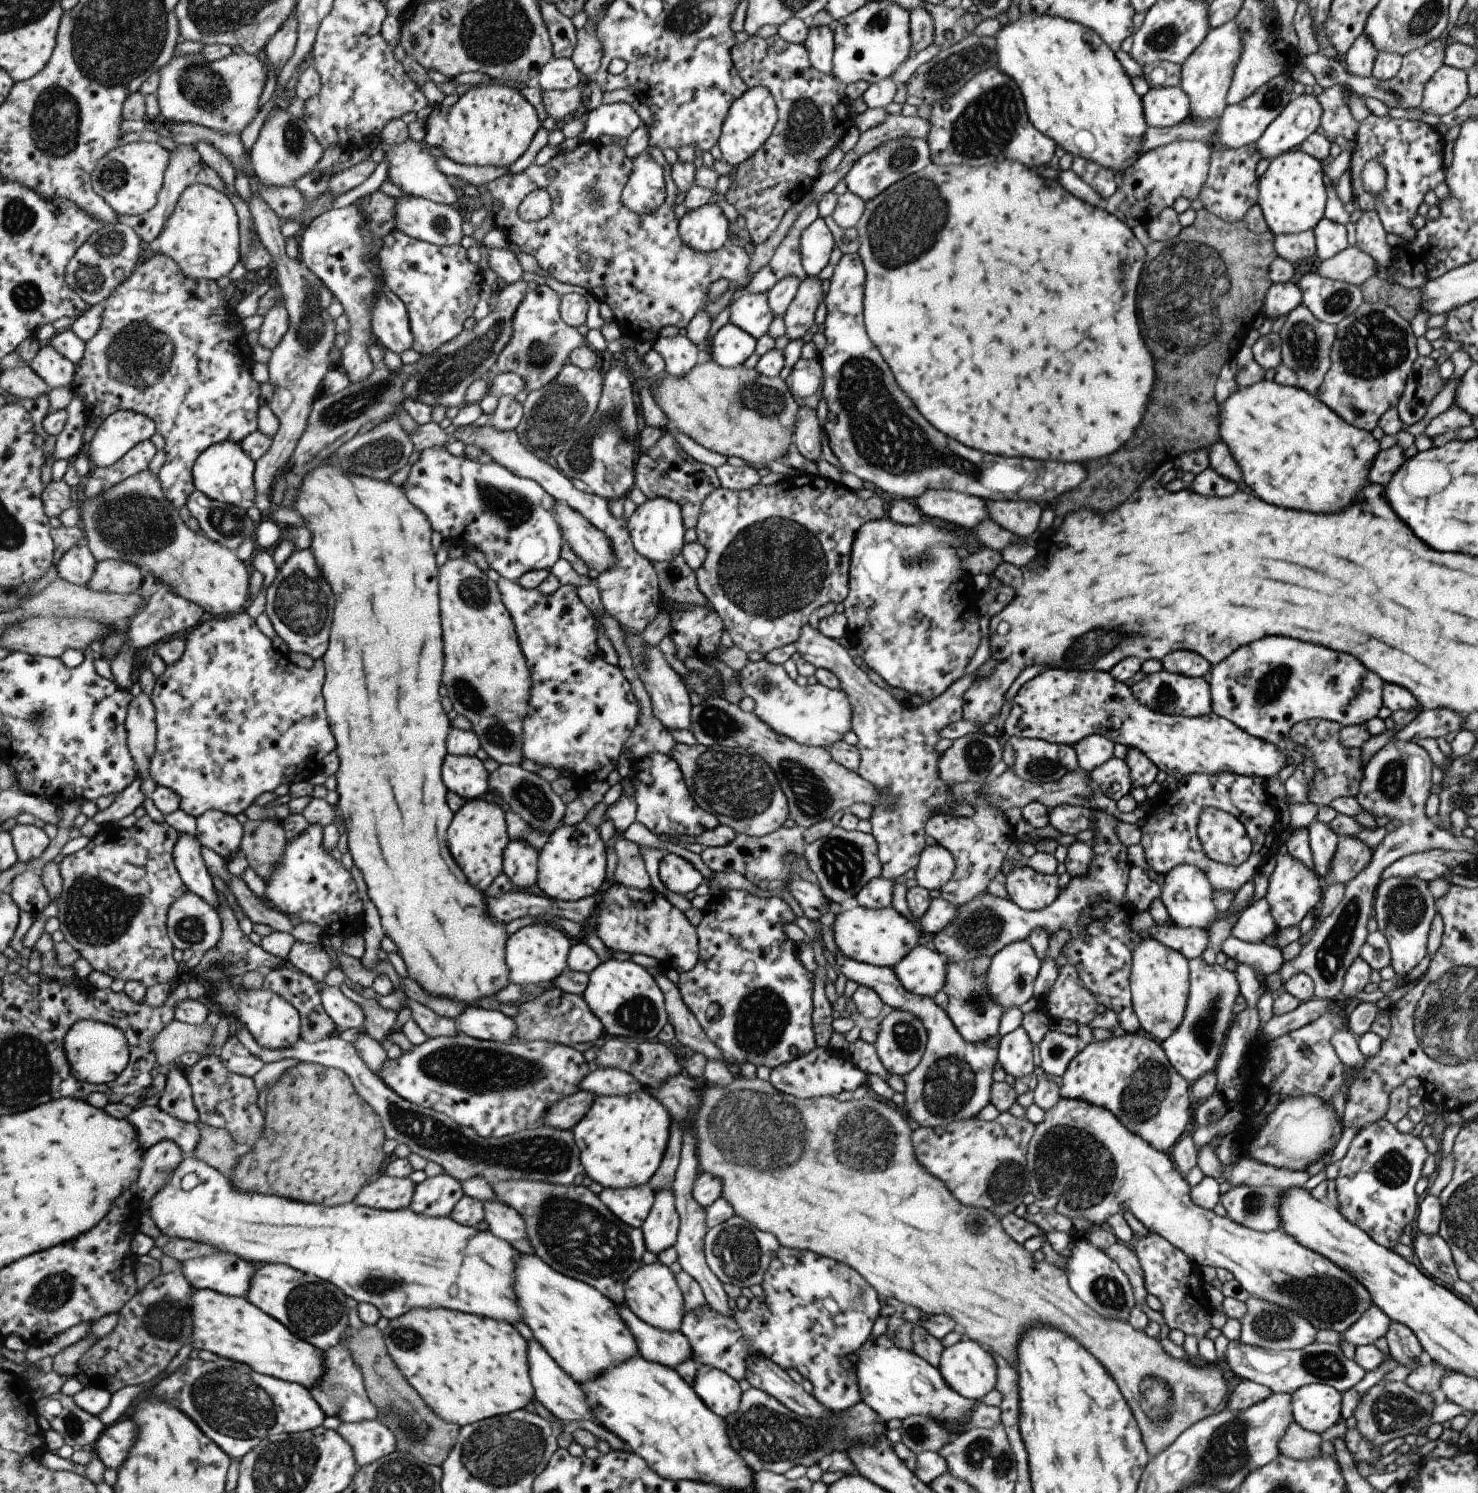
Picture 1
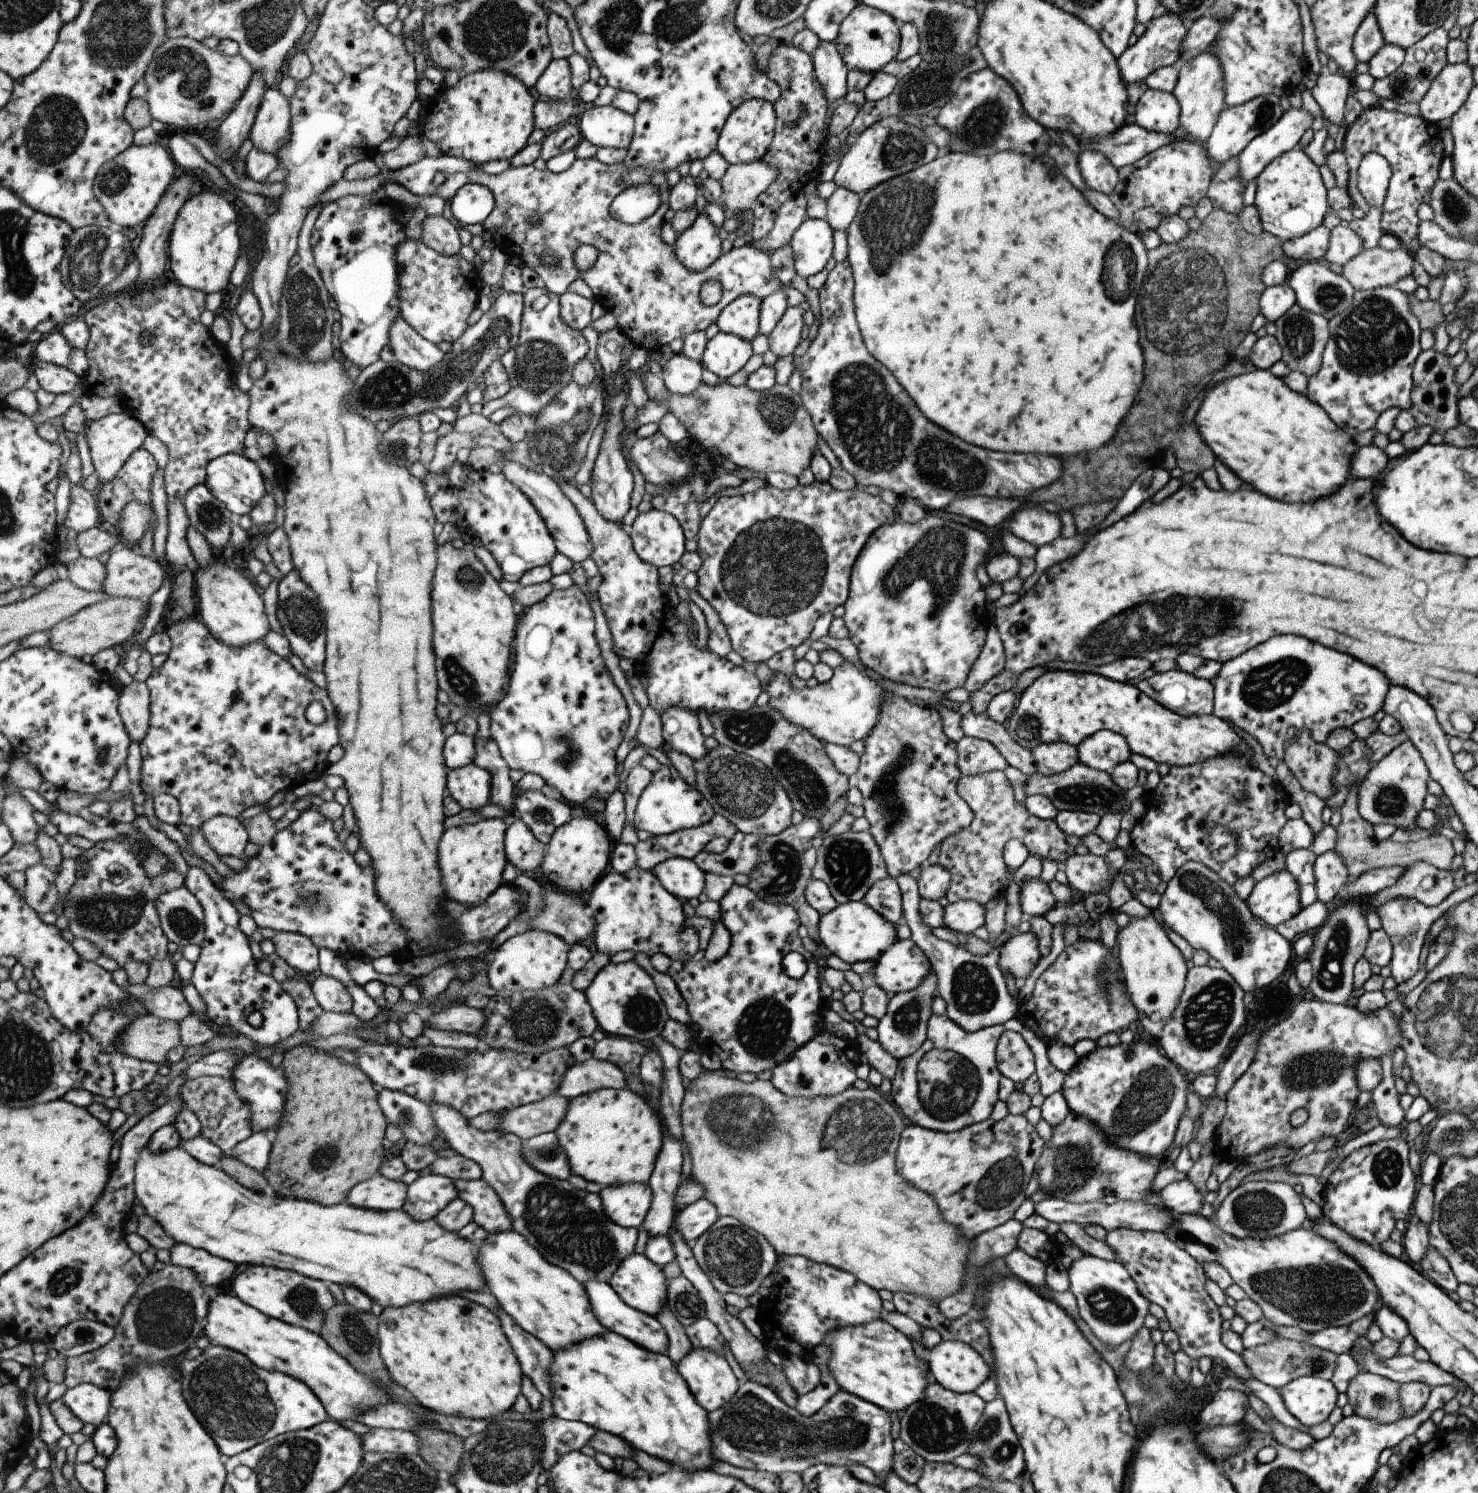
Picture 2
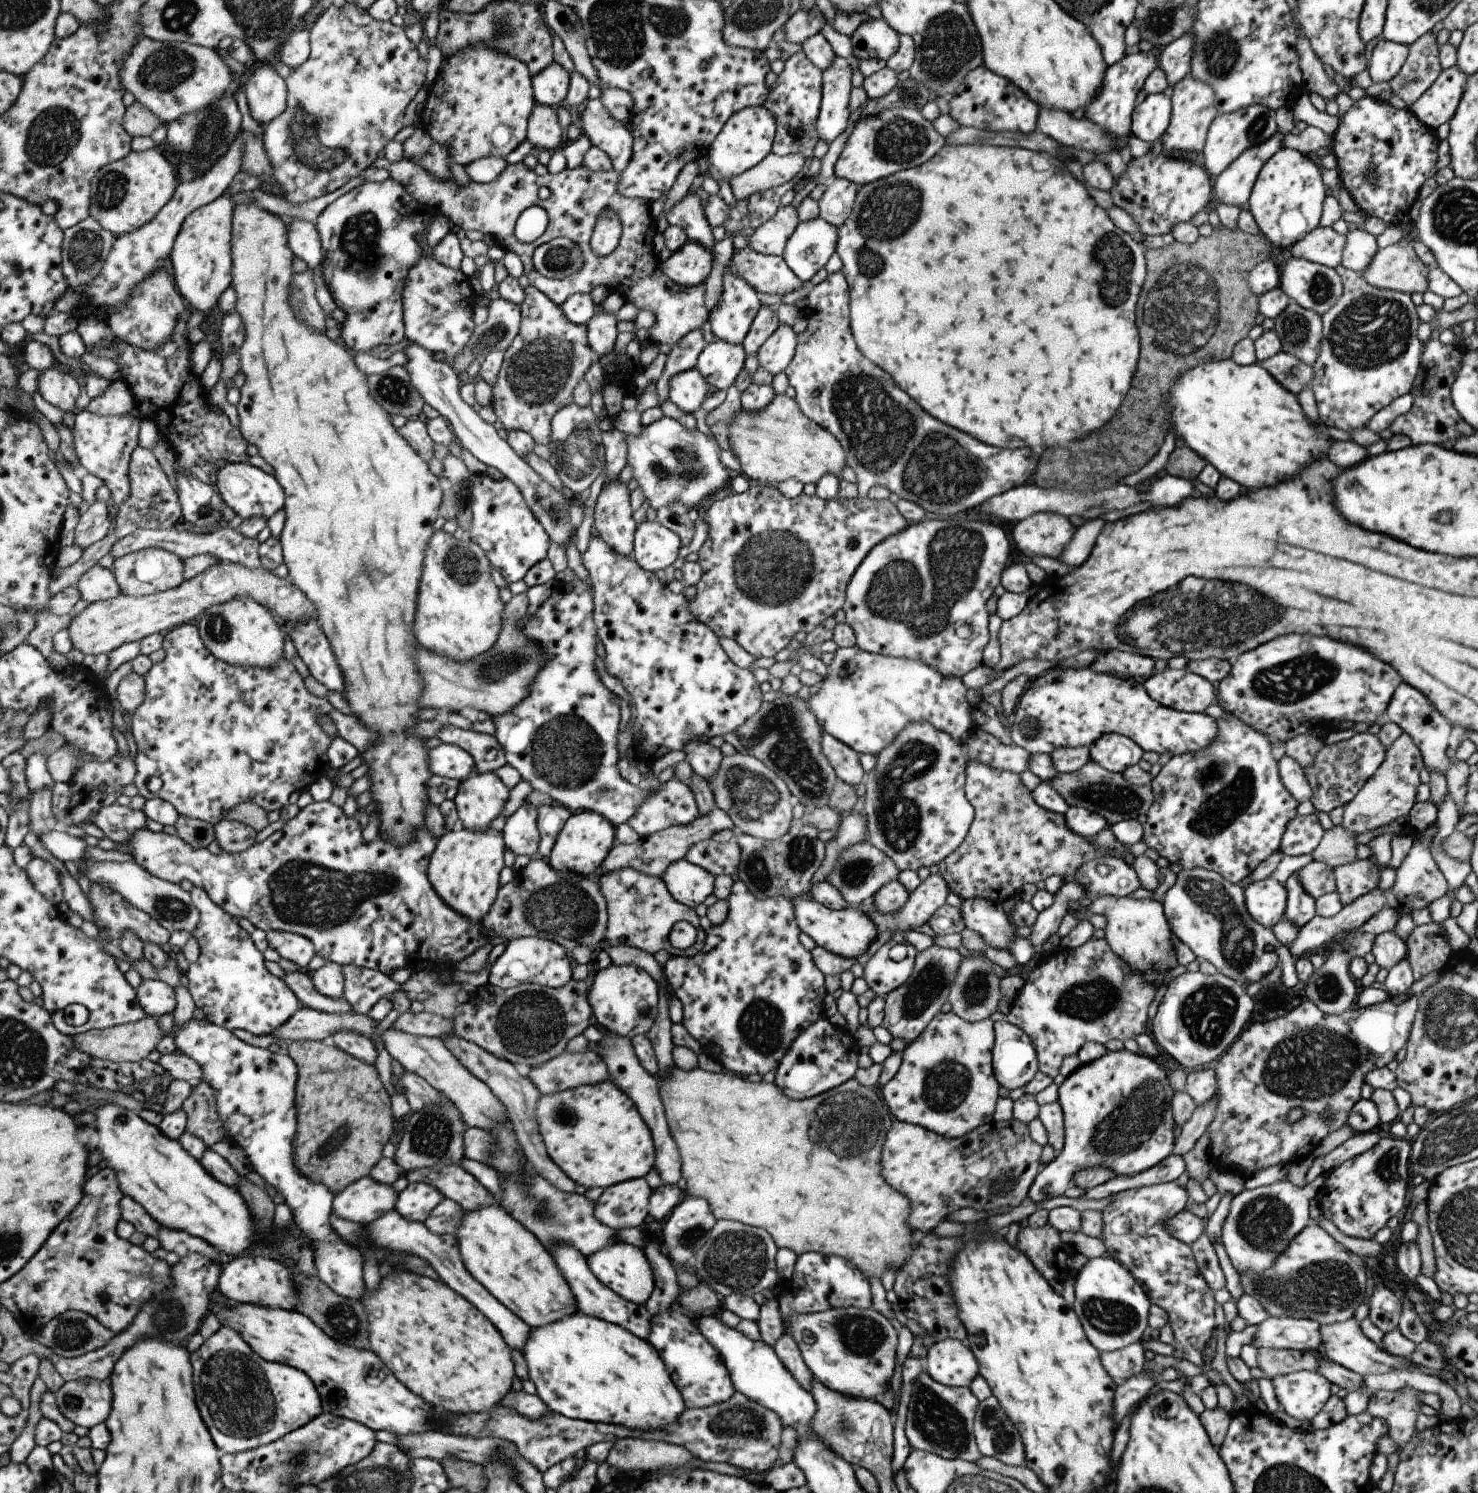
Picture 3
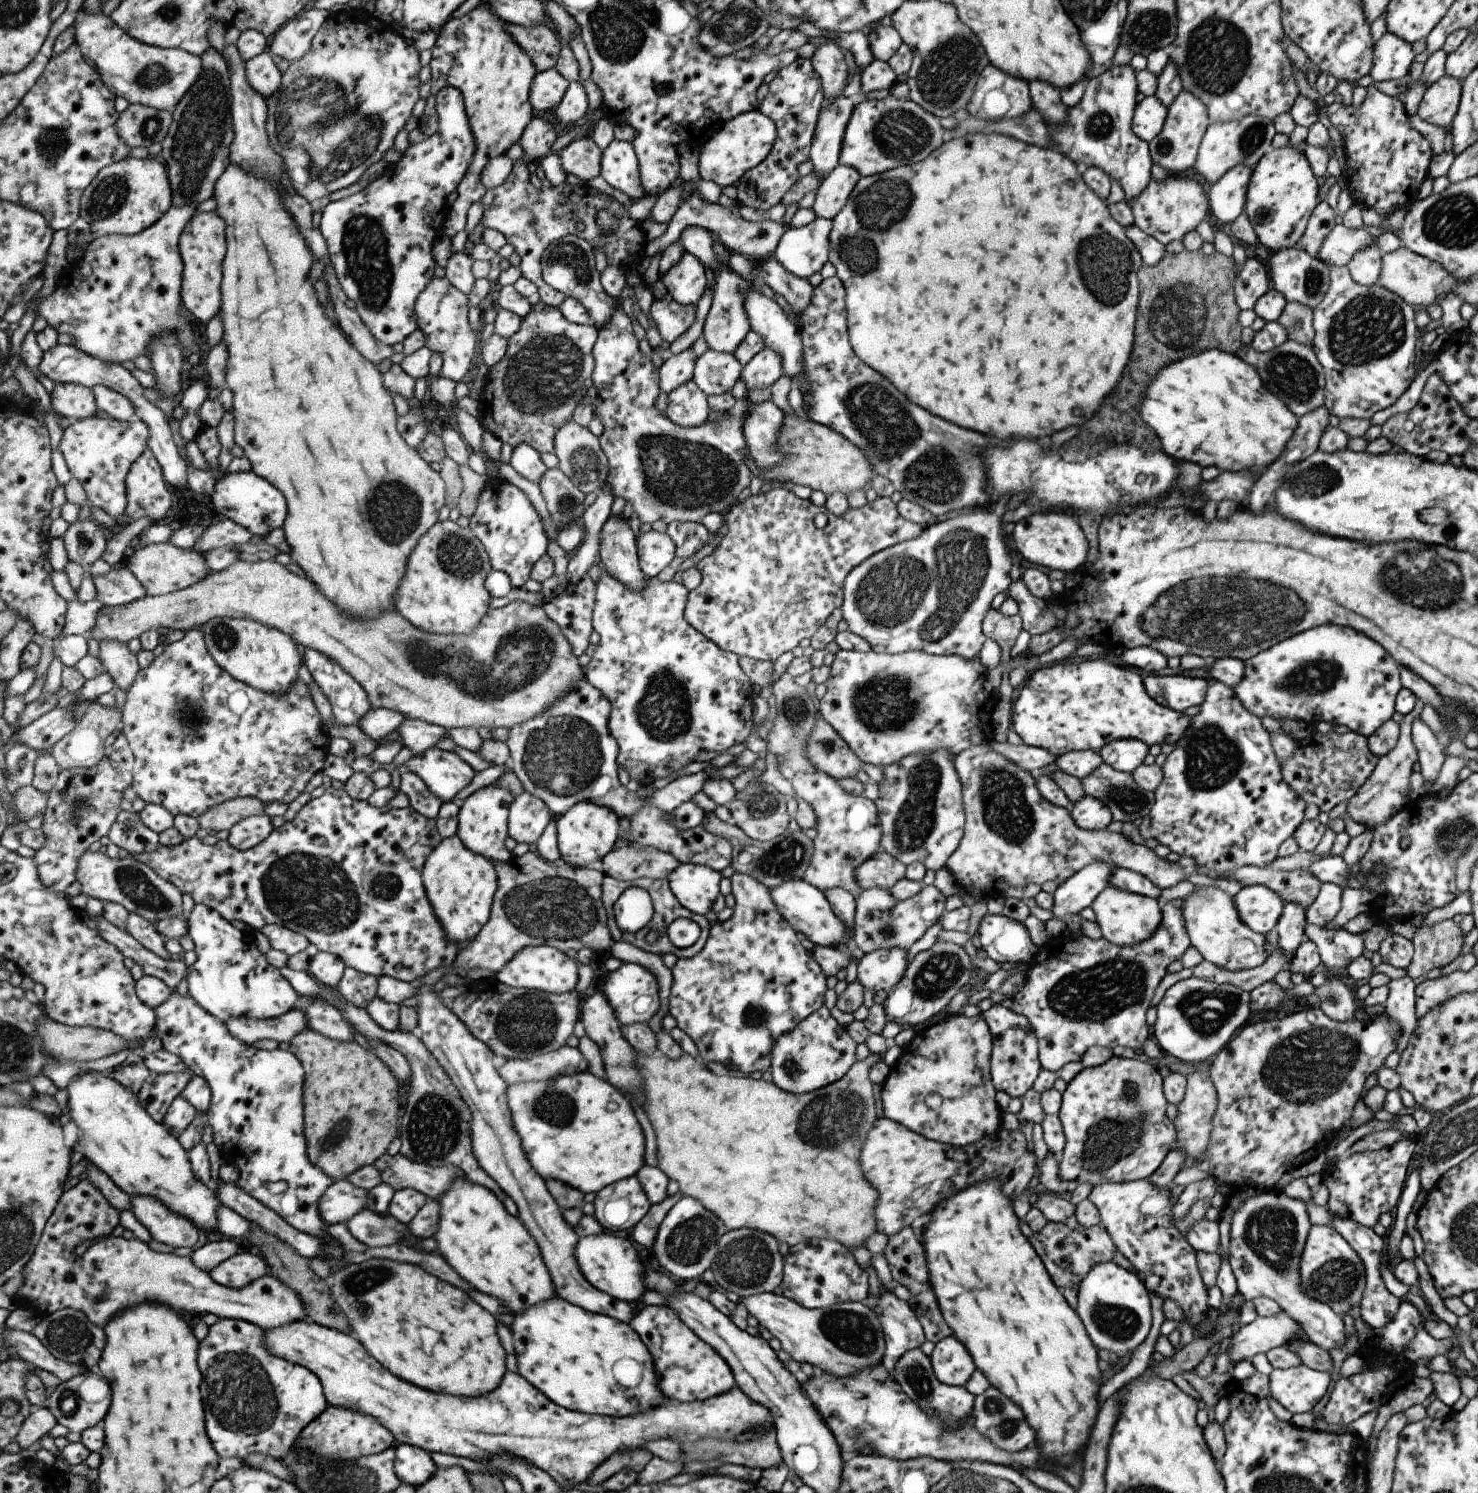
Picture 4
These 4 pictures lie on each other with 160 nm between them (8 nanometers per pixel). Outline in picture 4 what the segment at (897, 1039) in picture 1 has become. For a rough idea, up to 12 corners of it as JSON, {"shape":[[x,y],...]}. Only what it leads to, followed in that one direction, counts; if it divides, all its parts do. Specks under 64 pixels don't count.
{"shape":[[936,943],[887,992],[886,1019],[913,1028],[961,989],[963,948]]}

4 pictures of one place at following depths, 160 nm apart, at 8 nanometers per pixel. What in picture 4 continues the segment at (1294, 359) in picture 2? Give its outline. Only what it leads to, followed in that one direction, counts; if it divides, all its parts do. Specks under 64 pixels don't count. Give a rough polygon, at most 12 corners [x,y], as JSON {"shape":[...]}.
{"shape":[[1285,303],[1275,321],[1286,340],[1311,346],[1312,309]]}

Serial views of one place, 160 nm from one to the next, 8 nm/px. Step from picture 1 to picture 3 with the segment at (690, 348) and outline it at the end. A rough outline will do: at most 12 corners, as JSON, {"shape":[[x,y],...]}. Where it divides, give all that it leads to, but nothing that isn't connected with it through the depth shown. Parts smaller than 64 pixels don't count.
{"shape":[[695,367],[673,375],[668,400],[684,414],[711,389]]}

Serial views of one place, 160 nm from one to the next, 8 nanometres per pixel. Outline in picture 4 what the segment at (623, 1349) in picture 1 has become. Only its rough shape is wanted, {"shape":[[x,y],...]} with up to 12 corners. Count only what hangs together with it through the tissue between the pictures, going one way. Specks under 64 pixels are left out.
{"shape":[[458,1177],[439,1255],[514,1314],[559,1297],[536,1237]]}

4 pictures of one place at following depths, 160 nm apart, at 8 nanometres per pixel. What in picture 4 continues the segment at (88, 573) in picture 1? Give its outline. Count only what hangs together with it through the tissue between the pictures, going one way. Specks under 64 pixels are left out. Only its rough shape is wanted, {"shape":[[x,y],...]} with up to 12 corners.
{"shape":[[124,562],[94,577],[95,598],[121,606],[149,595]]}

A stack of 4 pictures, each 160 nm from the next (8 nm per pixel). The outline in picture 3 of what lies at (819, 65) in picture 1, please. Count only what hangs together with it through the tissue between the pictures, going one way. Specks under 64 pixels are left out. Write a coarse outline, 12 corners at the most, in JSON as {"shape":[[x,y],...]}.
{"shape":[[837,55],[821,73],[818,138],[847,126],[850,76]]}

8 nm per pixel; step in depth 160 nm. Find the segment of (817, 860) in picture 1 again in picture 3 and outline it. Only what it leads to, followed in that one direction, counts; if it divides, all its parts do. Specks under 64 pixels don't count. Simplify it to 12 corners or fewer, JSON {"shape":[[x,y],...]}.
{"shape":[[867,840],[839,854],[824,880],[859,907],[897,867]]}

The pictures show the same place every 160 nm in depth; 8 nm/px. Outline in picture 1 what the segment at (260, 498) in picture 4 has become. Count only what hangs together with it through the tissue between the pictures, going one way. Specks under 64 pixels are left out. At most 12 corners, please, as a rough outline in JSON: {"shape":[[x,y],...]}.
{"shape":[[235,441],[197,459],[196,488],[249,510],[256,460]]}

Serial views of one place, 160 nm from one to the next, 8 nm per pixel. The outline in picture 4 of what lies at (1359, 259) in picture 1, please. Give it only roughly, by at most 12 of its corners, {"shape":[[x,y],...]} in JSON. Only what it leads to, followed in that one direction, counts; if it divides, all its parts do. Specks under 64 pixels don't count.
{"shape":[[1403,246],[1380,257],[1377,284],[1415,309],[1456,280]]}

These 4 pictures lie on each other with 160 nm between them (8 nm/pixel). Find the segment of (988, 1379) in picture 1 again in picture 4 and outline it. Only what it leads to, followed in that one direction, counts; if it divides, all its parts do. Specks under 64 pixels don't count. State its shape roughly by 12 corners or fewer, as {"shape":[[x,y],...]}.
{"shape":[[953,1336],[928,1357],[935,1378],[963,1387],[976,1369]]}

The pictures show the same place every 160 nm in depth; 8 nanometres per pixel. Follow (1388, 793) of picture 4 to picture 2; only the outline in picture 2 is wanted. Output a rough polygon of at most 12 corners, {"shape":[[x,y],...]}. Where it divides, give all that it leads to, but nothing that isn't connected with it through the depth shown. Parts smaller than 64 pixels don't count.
{"shape":[[1403,741],[1360,780],[1357,813],[1415,829],[1430,780]]}

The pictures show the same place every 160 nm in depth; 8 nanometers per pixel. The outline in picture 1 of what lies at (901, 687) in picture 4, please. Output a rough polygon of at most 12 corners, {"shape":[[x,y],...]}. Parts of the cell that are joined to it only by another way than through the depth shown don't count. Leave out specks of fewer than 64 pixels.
{"shape":[[781,665],[737,677],[753,713],[798,745],[829,748],[850,730],[845,693],[799,686]]}

